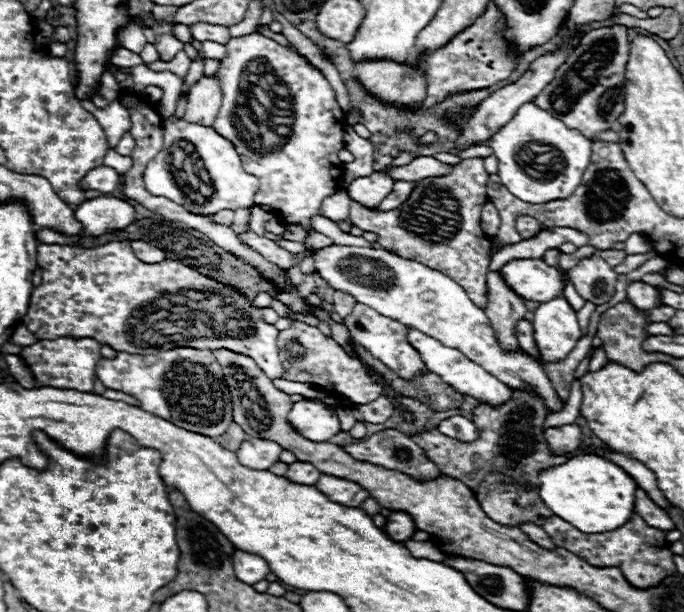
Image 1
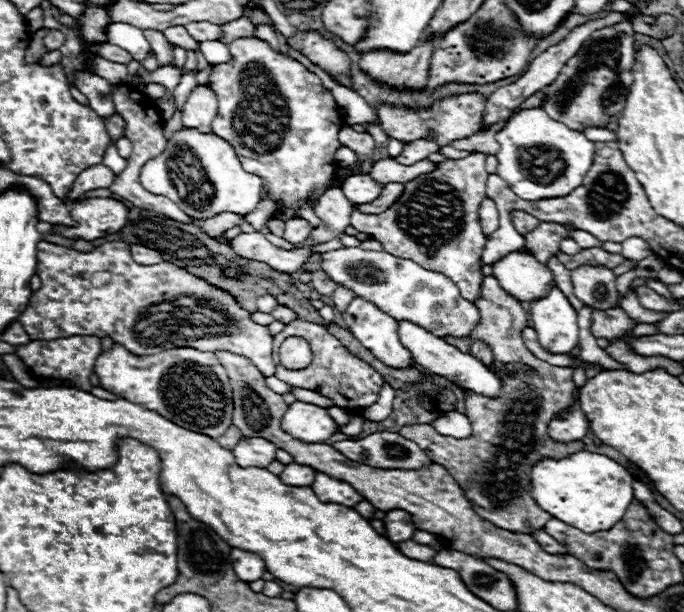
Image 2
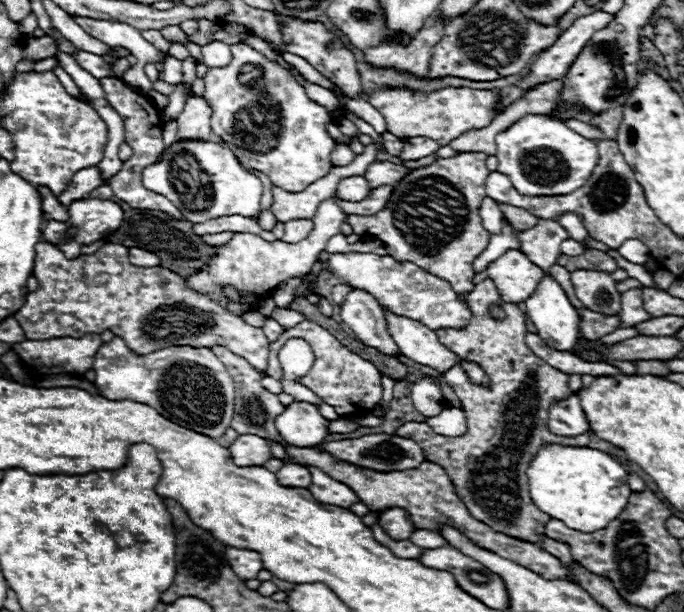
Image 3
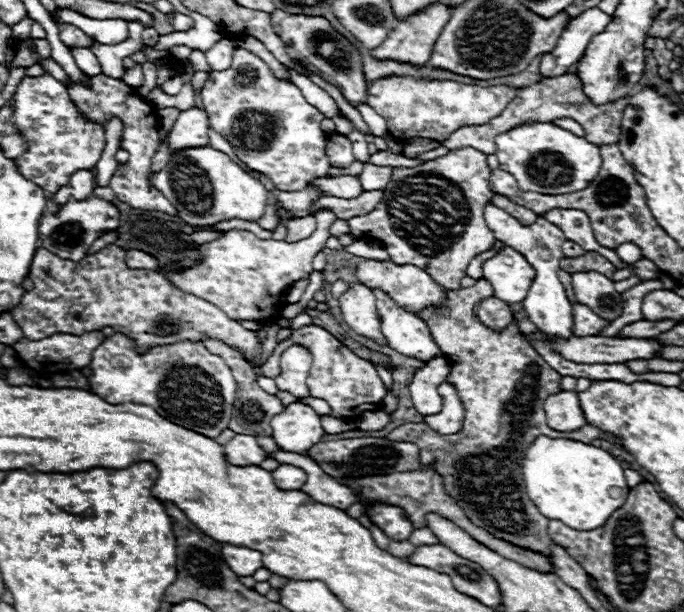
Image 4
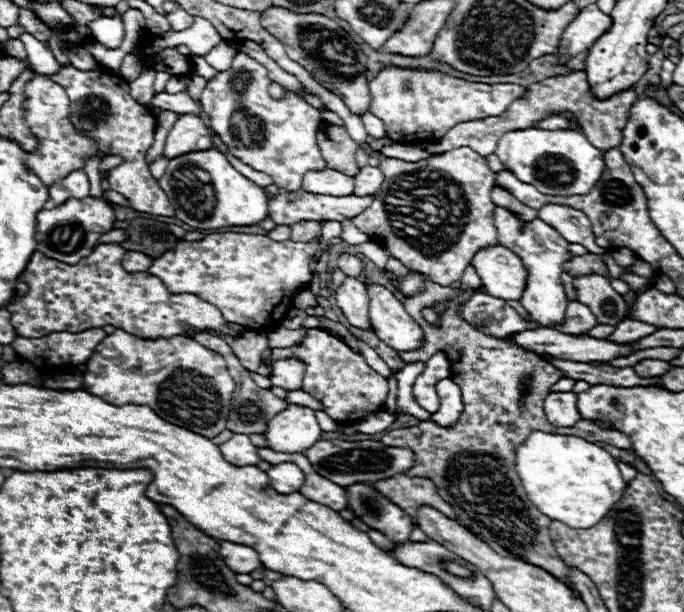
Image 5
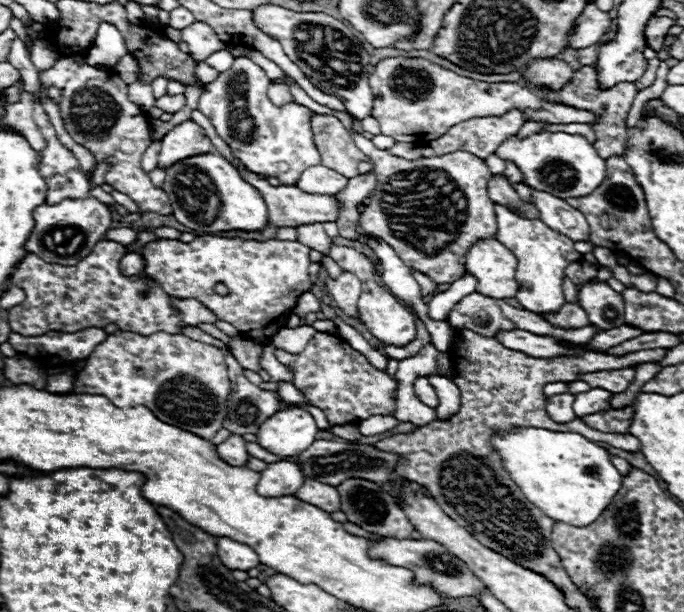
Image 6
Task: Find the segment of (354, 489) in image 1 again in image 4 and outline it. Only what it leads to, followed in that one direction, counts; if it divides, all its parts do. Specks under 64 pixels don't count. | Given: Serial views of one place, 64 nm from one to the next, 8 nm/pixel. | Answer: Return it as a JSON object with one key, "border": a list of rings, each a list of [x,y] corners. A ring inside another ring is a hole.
{"border":[[[272,452],[266,456],[274,458],[278,464],[300,464],[300,468],[304,468],[304,472],[308,472],[308,480],[302,490],[308,492],[308,496],[312,496],[312,500],[316,500],[320,504],[336,506],[340,510],[346,510],[348,506],[352,506],[356,502],[354,492],[346,484],[340,484],[334,478],[330,478],[328,474],[320,472],[320,466],[316,462],[312,462],[306,454]]]}

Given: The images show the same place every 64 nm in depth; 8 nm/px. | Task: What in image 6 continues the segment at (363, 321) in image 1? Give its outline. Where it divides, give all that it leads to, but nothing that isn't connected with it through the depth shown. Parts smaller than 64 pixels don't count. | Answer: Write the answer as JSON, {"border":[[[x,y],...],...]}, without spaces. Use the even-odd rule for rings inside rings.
{"border":[[[342,272],[338,278],[326,278],[324,280],[328,294],[334,298],[336,306],[342,308],[348,316],[358,318],[356,300],[360,296],[360,280],[352,272]]]}

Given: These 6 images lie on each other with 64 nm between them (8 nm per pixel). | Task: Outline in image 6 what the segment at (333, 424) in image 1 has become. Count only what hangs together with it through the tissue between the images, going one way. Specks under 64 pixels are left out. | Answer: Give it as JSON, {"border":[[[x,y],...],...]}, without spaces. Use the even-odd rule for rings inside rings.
{"border":[[[284,408],[260,424],[256,444],[276,456],[298,456],[316,440],[314,418],[298,408]]]}

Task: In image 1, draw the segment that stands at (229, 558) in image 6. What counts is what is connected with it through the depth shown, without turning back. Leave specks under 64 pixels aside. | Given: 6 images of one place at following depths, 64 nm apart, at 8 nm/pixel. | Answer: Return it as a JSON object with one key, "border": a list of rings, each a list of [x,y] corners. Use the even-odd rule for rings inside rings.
{"border":[[[234,550],[232,564],[234,564],[236,578],[242,580],[242,582],[246,582],[246,584],[256,584],[256,582],[264,580],[266,574],[270,572],[266,560],[262,560],[256,554],[242,552],[242,550]]]}

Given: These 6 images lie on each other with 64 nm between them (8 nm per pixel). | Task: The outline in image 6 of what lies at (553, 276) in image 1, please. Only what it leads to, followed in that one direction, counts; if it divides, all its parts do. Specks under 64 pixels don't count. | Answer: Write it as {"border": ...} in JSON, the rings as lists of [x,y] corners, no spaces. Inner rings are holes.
{"border":[[[478,240],[464,254],[464,272],[476,278],[476,292],[492,298],[516,296],[516,258],[500,242]]]}

